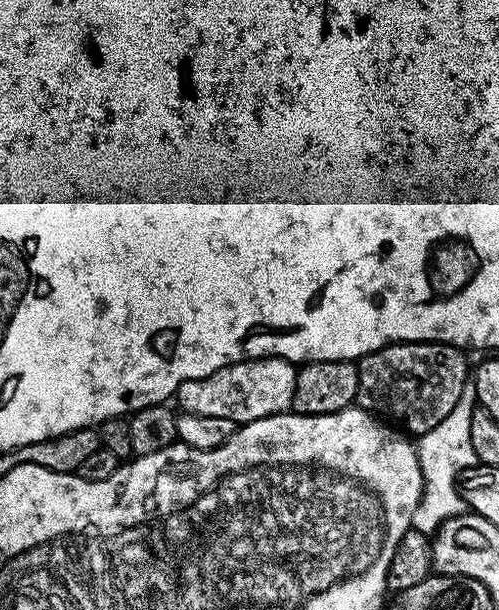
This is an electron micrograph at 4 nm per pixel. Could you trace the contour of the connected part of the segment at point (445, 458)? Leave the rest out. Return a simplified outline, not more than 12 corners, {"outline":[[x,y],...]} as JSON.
{"outline":[[467,381],[456,409],[417,440],[415,531],[463,514],[460,476],[479,466]]}

